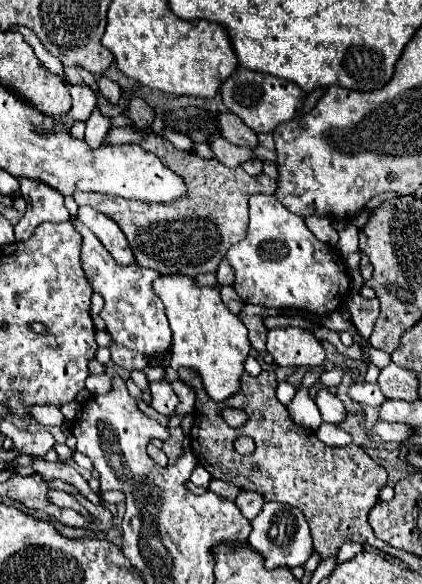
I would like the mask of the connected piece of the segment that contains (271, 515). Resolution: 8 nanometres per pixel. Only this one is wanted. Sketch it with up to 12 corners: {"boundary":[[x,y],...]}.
{"boundary":[[265,502],[247,544],[267,568],[303,566],[313,552],[297,508]]}

